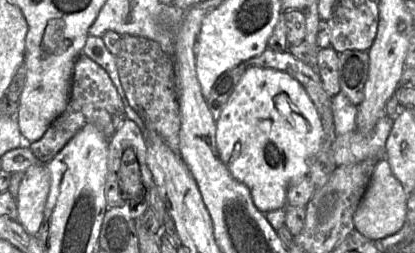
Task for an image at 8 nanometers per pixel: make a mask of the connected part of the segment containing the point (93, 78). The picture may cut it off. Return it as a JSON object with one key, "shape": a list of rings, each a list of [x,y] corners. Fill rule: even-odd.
{"shape":[[[81,54],[74,64],[66,109],[39,140],[30,144],[30,149],[41,163],[48,164],[86,124],[95,125],[109,140],[126,119],[124,104],[108,73],[89,57]]]}

